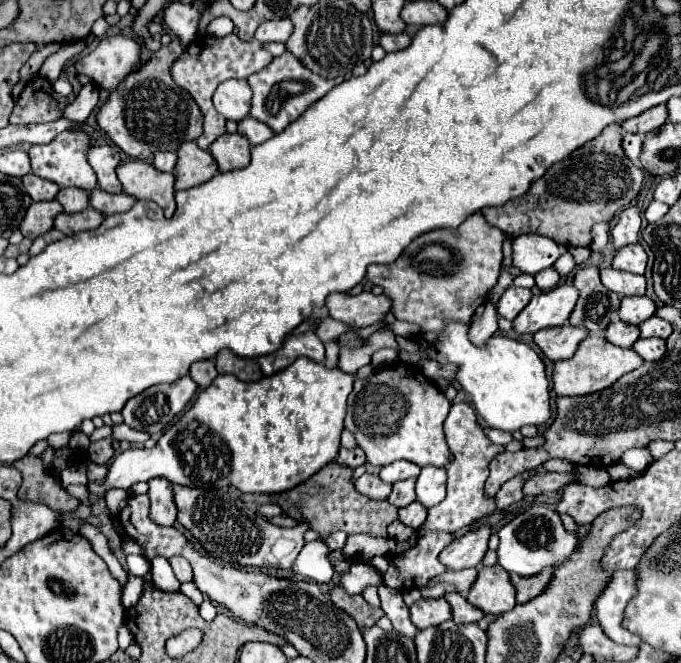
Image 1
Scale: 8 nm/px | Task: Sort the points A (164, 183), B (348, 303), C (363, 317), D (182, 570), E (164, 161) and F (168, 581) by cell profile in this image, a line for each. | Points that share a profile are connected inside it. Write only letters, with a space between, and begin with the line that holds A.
A
B C
D
E
F

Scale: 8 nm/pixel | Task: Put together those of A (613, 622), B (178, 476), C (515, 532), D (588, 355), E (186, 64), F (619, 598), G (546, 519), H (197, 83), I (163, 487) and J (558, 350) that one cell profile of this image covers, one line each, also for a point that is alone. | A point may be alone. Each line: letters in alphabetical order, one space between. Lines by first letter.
A F
B
C G
D
E H
I
J

